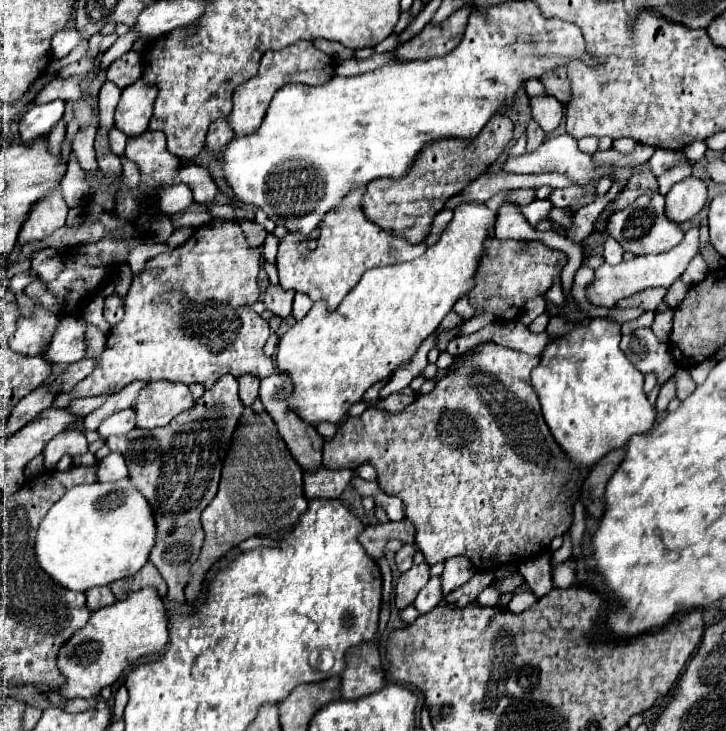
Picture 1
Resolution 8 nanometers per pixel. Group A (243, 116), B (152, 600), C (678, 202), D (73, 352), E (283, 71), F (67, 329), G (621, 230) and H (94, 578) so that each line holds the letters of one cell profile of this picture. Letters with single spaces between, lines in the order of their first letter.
A E
B
C
D F
G
H

